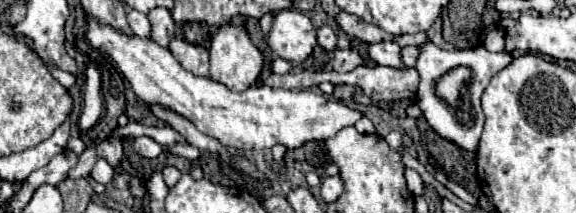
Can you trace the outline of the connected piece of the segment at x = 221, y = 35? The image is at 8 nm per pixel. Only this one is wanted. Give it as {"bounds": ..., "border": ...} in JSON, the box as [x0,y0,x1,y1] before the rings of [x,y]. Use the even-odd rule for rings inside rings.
{"bounds":[209,23,263,91],"border":[[[233,23],[221,25],[211,39],[209,53],[211,53],[211,73],[209,73],[209,77],[223,83],[231,91],[245,91],[247,87],[251,87],[251,83],[257,81],[261,67],[263,67],[263,55],[253,45],[253,41],[249,39],[243,25],[233,25]]]}

